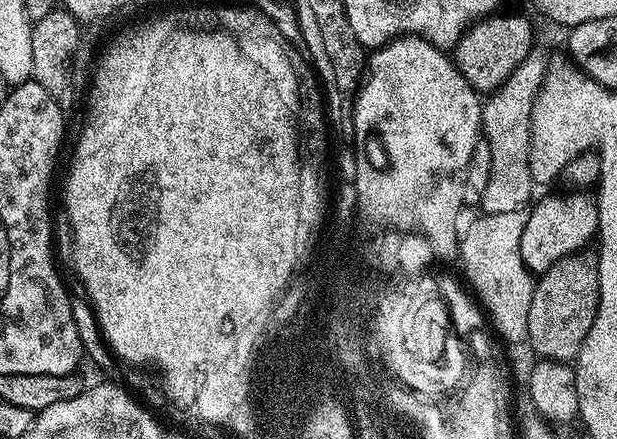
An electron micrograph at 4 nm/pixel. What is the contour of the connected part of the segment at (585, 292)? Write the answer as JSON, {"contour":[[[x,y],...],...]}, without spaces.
{"contour":[[[583,250],[566,256],[556,262],[548,271],[541,273],[534,284],[530,312],[528,312],[527,341],[538,352],[541,359],[558,360],[569,363],[577,359],[580,346],[592,328],[598,313],[600,298],[600,278],[598,277],[598,257],[593,251]]]}

